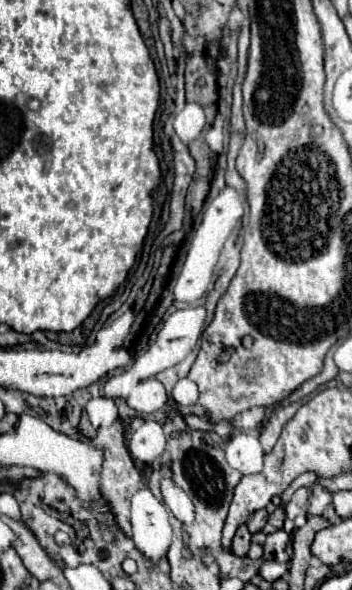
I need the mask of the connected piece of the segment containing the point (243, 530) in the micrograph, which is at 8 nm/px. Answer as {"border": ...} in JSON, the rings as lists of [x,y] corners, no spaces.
{"border":[[[241,525],[241,527],[237,529],[237,533],[235,533],[231,551],[233,551],[235,555],[239,555],[239,557],[245,557],[247,551],[249,551],[249,545],[251,545],[251,533],[249,533],[249,529],[247,529],[245,525]]]}

